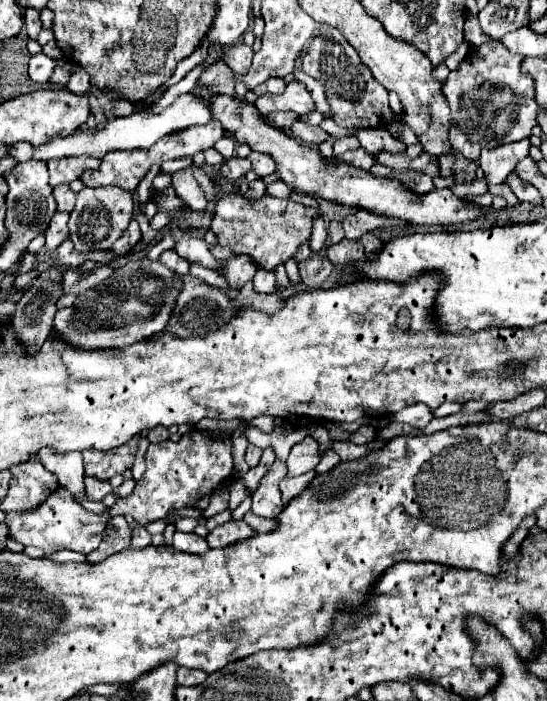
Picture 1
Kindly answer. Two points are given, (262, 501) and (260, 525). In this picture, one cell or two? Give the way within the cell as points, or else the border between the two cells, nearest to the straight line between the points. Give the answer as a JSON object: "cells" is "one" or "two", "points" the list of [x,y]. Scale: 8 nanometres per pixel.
{"cells":"two","points":[[251,512],[255,513],[256,516],[262,518],[278,518]]}

